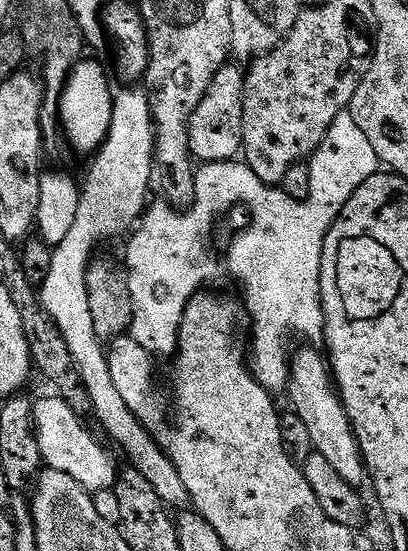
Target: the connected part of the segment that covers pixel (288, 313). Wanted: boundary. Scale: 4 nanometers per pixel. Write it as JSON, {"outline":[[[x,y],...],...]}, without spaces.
{"outline":[[[351,113],[339,115],[334,121],[334,125],[330,125],[328,135],[324,138],[322,144],[310,163],[312,176],[310,177],[310,197],[308,199],[295,199],[290,197],[279,186],[269,185],[254,174],[244,161],[229,161],[211,163],[205,162],[203,166],[196,172],[196,196],[191,207],[187,208],[186,213],[177,209],[167,201],[154,202],[147,208],[143,214],[143,218],[139,222],[139,226],[132,231],[128,243],[128,275],[115,263],[112,259],[93,258],[86,273],[86,290],[90,301],[91,320],[94,321],[94,331],[101,341],[111,341],[117,339],[129,330],[128,326],[132,323],[130,334],[134,341],[138,341],[138,345],[142,345],[153,357],[159,355],[175,356],[176,346],[180,341],[180,326],[182,325],[182,317],[186,313],[186,305],[194,296],[201,294],[203,283],[220,283],[223,279],[233,279],[236,283],[244,286],[244,296],[242,302],[246,308],[247,318],[250,320],[250,331],[252,327],[252,339],[250,335],[250,370],[256,376],[256,380],[262,386],[273,393],[283,392],[287,388],[289,381],[289,360],[294,352],[294,344],[292,339],[306,339],[302,341],[312,341],[308,339],[323,340],[324,337],[324,306],[320,300],[320,266],[322,265],[322,249],[324,242],[328,236],[328,231],[336,223],[336,219],[342,213],[342,209],[346,205],[346,201],[350,201],[350,197],[354,197],[354,193],[362,184],[370,177],[374,177],[382,167],[378,153],[374,153],[374,145],[370,145],[370,141],[366,138],[366,133],[362,133],[362,129],[358,129],[358,121],[354,121]]]}

